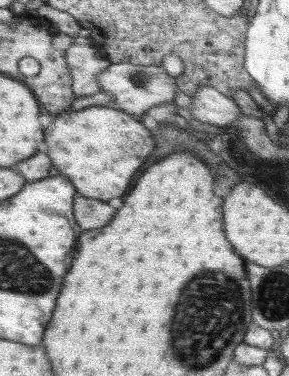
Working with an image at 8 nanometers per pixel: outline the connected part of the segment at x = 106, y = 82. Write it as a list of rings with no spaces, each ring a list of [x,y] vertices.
[[[120,62],[108,66],[101,74],[96,76],[100,84],[100,92],[108,92],[115,96],[115,101],[111,101],[111,106],[115,109],[129,114],[129,116],[143,116],[153,106],[174,103],[175,91],[178,89],[175,84],[176,78],[170,76],[162,66],[134,65],[129,62]]]

